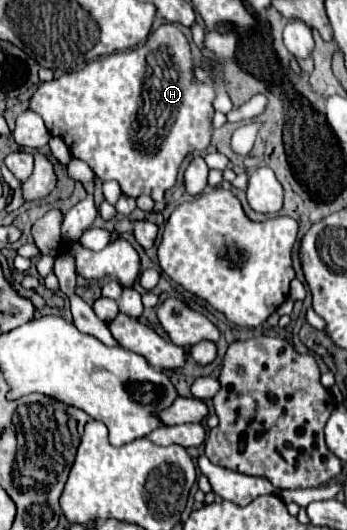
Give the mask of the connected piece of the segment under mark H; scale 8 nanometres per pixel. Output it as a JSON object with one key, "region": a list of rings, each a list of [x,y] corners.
{"region":[[[164,23],[136,49],[96,59],[82,71],[66,73],[60,79],[42,83],[30,99],[30,109],[44,119],[46,129],[52,135],[64,139],[74,159],[80,159],[94,169],[98,179],[118,181],[122,193],[134,199],[140,195],[162,199],[162,193],[174,183],[158,181],[176,181],[178,169],[188,155],[188,143],[210,143],[216,83],[208,77],[210,73],[194,61],[190,43],[182,31],[172,23]]]}

